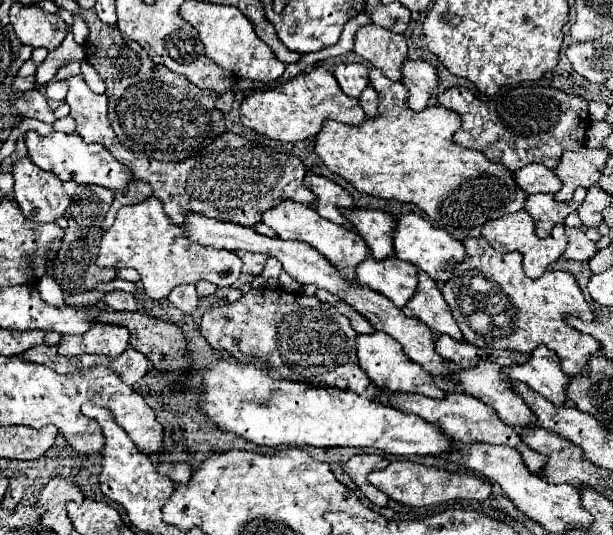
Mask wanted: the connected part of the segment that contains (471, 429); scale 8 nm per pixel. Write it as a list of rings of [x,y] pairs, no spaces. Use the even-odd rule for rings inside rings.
[[[407,393],[407,395],[391,395],[389,397],[389,403],[393,407],[397,407],[399,411],[405,411],[405,413],[415,413],[419,417],[423,417],[425,421],[437,425],[439,429],[443,429],[447,435],[451,435],[455,441],[461,441],[461,443],[491,443],[491,445],[509,445],[513,449],[517,449],[527,465],[527,469],[533,473],[533,475],[539,475],[543,477],[543,467],[547,463],[547,457],[545,455],[539,455],[537,451],[531,451],[523,439],[519,439],[519,433],[505,425],[491,407],[487,407],[483,401],[475,399],[475,397],[469,397],[469,395],[463,395],[463,393],[447,393],[447,397],[443,399],[429,399],[425,395],[415,395],[415,393]]]

